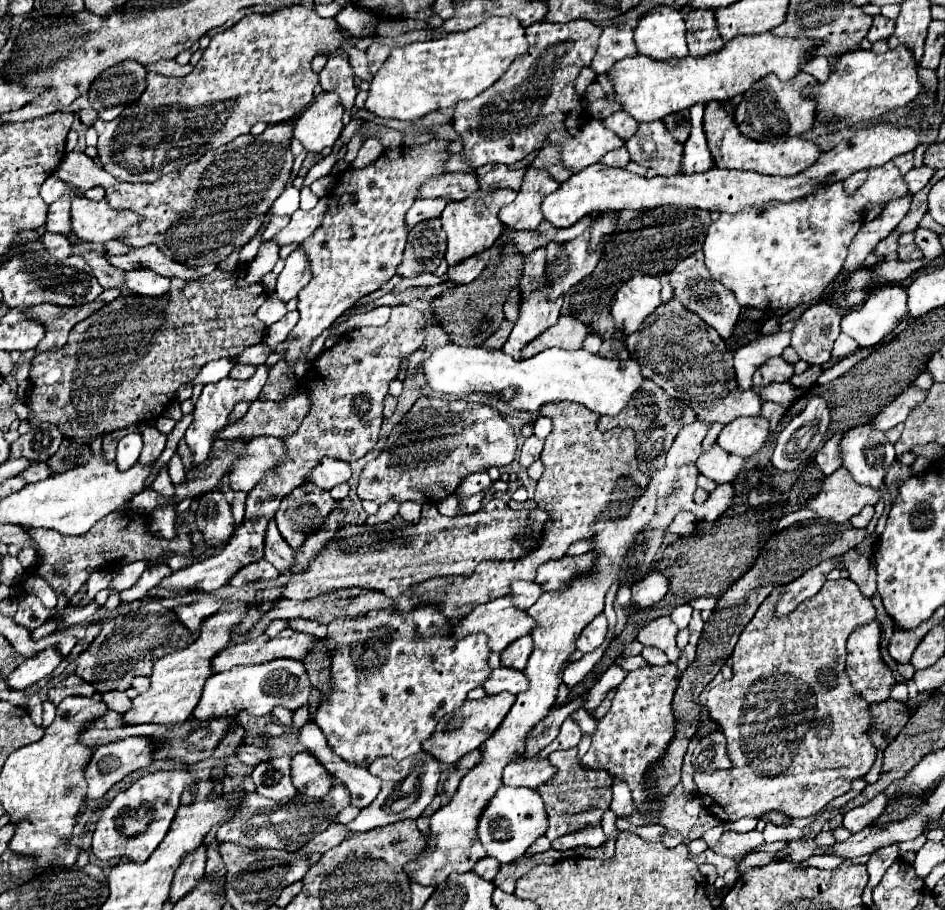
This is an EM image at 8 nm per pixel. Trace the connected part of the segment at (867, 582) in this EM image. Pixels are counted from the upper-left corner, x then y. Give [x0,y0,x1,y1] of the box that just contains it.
[840,550,876,598]

